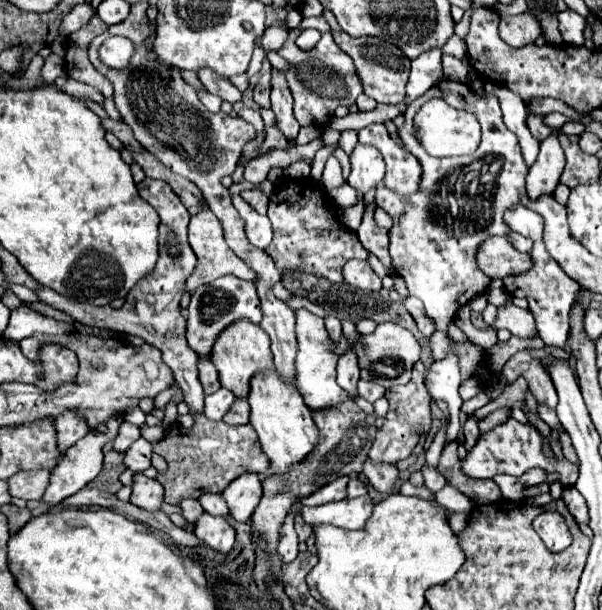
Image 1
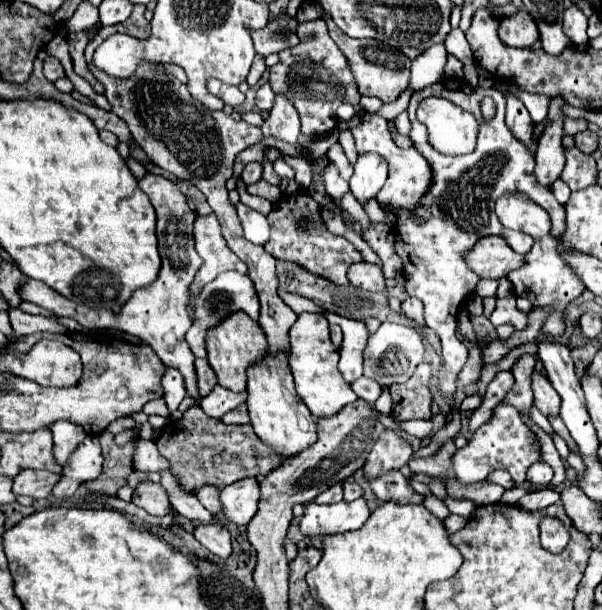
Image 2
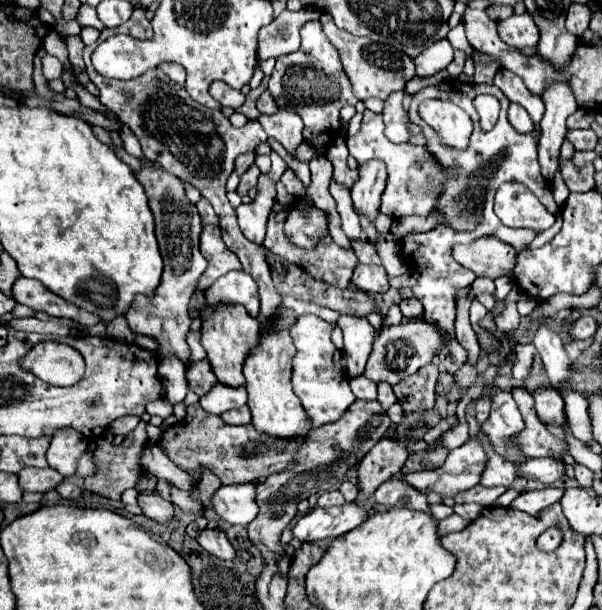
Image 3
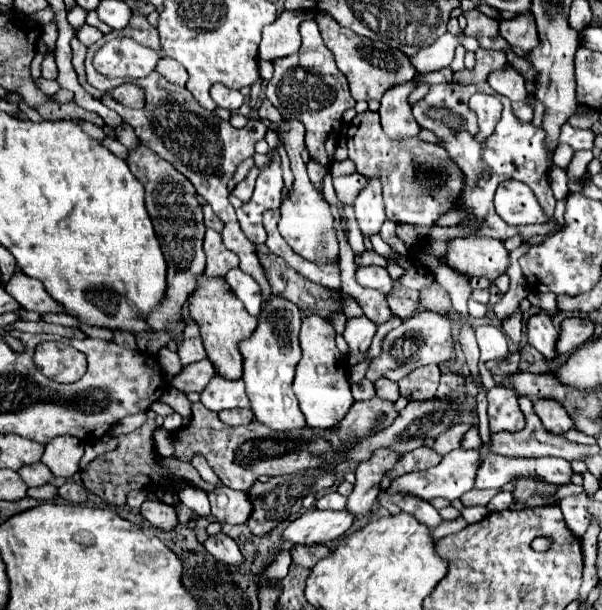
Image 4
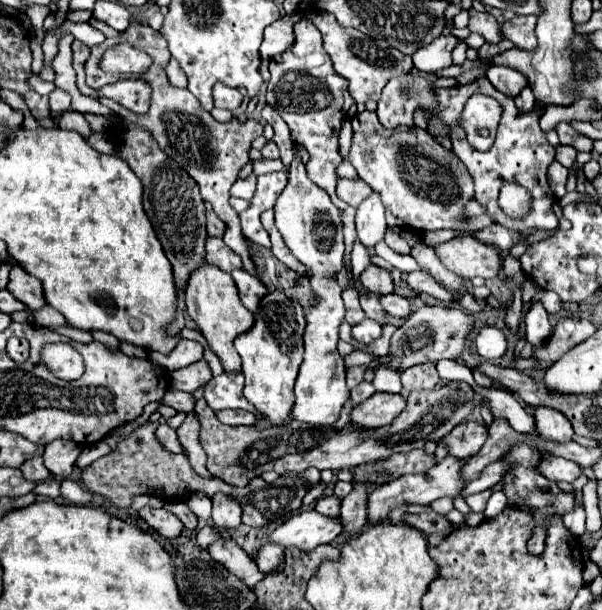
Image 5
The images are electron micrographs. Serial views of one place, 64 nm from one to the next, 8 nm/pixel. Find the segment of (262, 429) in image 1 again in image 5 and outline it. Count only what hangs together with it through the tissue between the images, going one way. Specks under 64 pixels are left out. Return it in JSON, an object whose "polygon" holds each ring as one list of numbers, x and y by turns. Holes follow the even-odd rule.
{"polygon":[[278,290,266,294,256,312,256,322,250,332,240,334,234,342,240,358,242,358,242,374,246,378,244,396,254,404,260,416,272,426,286,426,292,422,290,408,294,406,294,382,298,376,298,368,302,364,304,344,304,312,302,306]]}

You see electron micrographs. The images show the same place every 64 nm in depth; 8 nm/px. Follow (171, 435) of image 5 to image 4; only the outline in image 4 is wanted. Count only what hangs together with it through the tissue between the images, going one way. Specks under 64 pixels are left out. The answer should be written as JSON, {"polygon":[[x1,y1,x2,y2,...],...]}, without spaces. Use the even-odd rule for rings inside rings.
{"polygon":[[157,427,157,431,155,431,153,437,158,454,165,458,172,456,174,446,172,444,172,438,169,435,169,432,163,427]]}

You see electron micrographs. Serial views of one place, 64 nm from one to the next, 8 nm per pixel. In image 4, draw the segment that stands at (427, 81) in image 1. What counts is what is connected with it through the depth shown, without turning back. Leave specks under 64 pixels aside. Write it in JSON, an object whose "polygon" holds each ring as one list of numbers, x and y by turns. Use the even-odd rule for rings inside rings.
{"polygon":[[444,34,442,38,438,38,438,42,434,42,428,48,422,48,416,56,412,56,412,64,418,70,418,74,428,74,434,70,442,70,446,66,450,66,452,58,454,58,454,48,462,45,471,47,471,51,475,52,480,48,477,38,472,36,456,37,452,34]]}

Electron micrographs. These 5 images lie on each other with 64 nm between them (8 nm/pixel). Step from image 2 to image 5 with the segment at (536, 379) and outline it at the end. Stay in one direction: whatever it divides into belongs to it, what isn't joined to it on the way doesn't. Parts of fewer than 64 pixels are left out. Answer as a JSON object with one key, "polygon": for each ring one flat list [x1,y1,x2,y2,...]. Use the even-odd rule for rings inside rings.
{"polygon":[[536,406,534,416,536,416,536,426,538,426,538,432,542,438,556,440,556,442,570,442,572,440,574,430,570,426,570,420,564,418,564,414,560,414,558,410]]}

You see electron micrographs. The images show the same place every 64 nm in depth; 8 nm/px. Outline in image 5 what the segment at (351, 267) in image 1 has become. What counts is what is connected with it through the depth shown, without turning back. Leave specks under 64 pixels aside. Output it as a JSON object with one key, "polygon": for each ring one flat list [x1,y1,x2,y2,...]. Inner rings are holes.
{"polygon":[[370,264,362,274,360,274,360,282,366,290,370,292,378,292,378,294,390,294,394,290,394,282,388,270,378,268,374,264]]}

